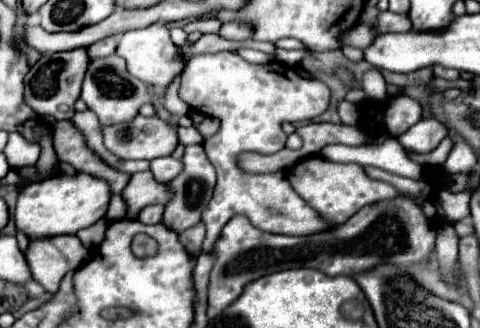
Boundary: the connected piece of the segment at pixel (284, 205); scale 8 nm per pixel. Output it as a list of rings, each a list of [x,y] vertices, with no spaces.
[[[220,51],[220,53],[200,53],[188,61],[188,65],[182,73],[182,79],[180,79],[178,95],[194,111],[220,119],[220,131],[204,141],[206,155],[218,173],[214,197],[210,199],[208,207],[202,211],[202,223],[206,225],[206,231],[218,231],[218,235],[220,235],[226,221],[236,213],[246,215],[254,227],[258,227],[260,231],[268,231],[268,233],[310,235],[310,233],[318,233],[322,229],[332,227],[322,217],[318,217],[318,213],[314,209],[310,209],[306,205],[306,201],[292,189],[284,171],[266,173],[266,175],[250,175],[236,167],[236,155],[240,151],[258,151],[264,155],[272,155],[272,153],[280,151],[286,143],[286,133],[282,131],[284,121],[306,121],[306,119],[314,119],[314,117],[322,115],[330,107],[330,89],[326,83],[322,83],[318,79],[312,79],[312,81],[302,79],[292,67],[278,63],[278,61],[272,61],[266,65],[252,65],[252,63],[244,61],[238,53]]]

